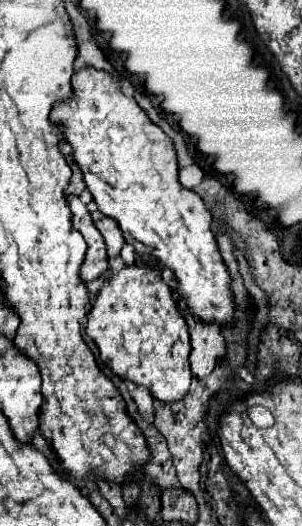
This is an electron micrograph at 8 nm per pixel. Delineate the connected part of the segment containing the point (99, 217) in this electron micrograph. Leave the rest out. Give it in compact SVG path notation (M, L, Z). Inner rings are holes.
M98 210L92 212L92 220L94 220L96 228L100 230L100 234L104 236L108 258L116 258L116 256L120 256L120 250L122 250L122 246L124 246L124 238L122 238L120 226L118 226L112 218L104 216L104 214L98 212Z

